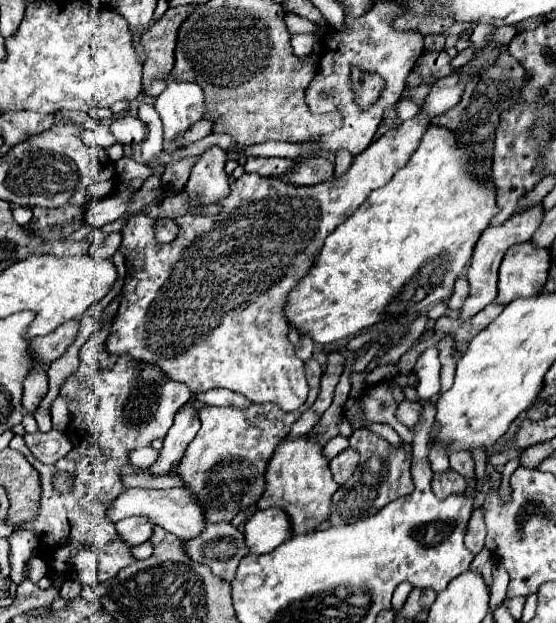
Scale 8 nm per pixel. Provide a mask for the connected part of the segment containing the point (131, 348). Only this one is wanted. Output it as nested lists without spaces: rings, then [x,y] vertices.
[[[477,24],[469,38],[475,58],[453,72],[453,76],[437,80],[431,86],[421,112],[415,118],[401,122],[393,130],[387,130],[367,150],[355,156],[343,178],[331,178],[325,184],[315,186],[295,186],[277,178],[243,174],[239,180],[231,180],[231,194],[219,202],[223,210],[217,216],[189,214],[177,218],[175,222],[179,224],[179,234],[169,244],[155,242],[153,218],[143,214],[129,218],[121,232],[121,252],[127,260],[131,260],[133,270],[131,278],[123,286],[123,298],[117,318],[113,320],[107,350],[157,364],[171,380],[187,384],[193,394],[213,388],[227,388],[247,396],[251,402],[273,402],[285,412],[297,410],[307,400],[307,380],[303,362],[295,356],[295,348],[287,338],[289,324],[285,320],[285,304],[289,292],[301,282],[301,278],[307,276],[327,234],[345,222],[347,216],[353,214],[353,210],[357,210],[373,190],[387,184],[393,174],[411,160],[425,130],[431,126],[431,118],[445,114],[449,108],[453,108],[453,104],[457,104],[457,100],[461,100],[461,92],[465,90],[469,76],[473,76],[473,72],[481,72],[481,68],[489,68],[489,64],[497,60],[497,52],[501,52],[505,46],[499,42],[485,44],[495,30],[497,28],[493,28],[493,24]]]

